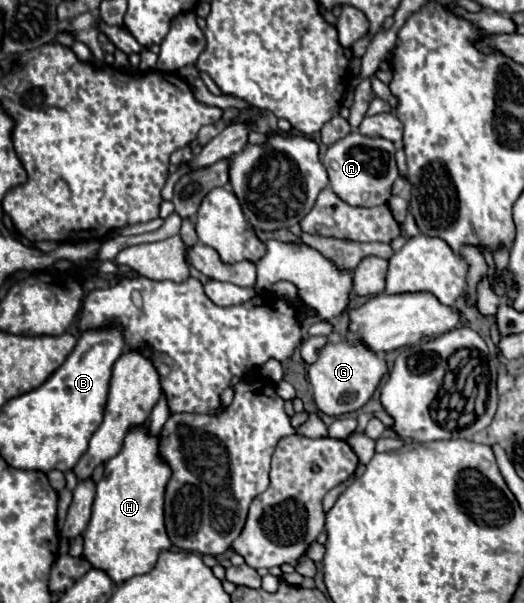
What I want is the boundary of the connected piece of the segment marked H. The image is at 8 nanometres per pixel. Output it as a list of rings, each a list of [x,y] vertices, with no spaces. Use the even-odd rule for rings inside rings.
[[[147,424],[131,428],[125,436],[121,452],[105,462],[105,474],[97,484],[93,514],[83,534],[85,538],[83,556],[91,562],[93,568],[105,570],[115,584],[121,584],[137,574],[147,574],[155,566],[159,552],[171,548],[163,524],[163,494],[171,476],[171,468],[169,464],[165,464],[165,460],[161,460],[161,450],[157,448],[157,444],[159,436],[153,436]]]

